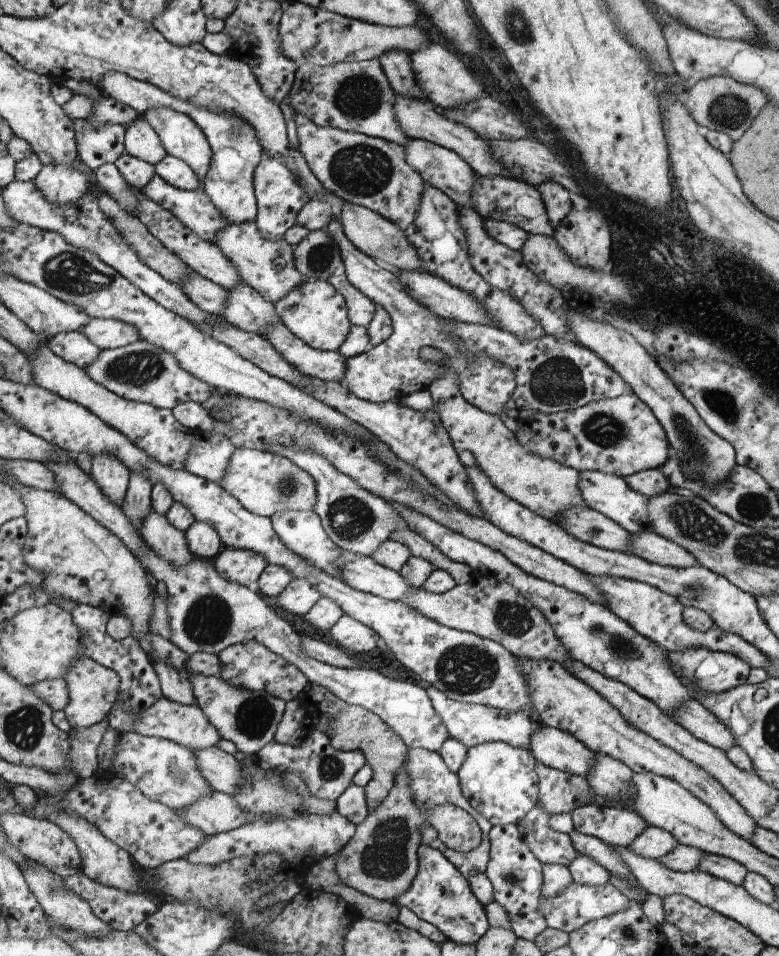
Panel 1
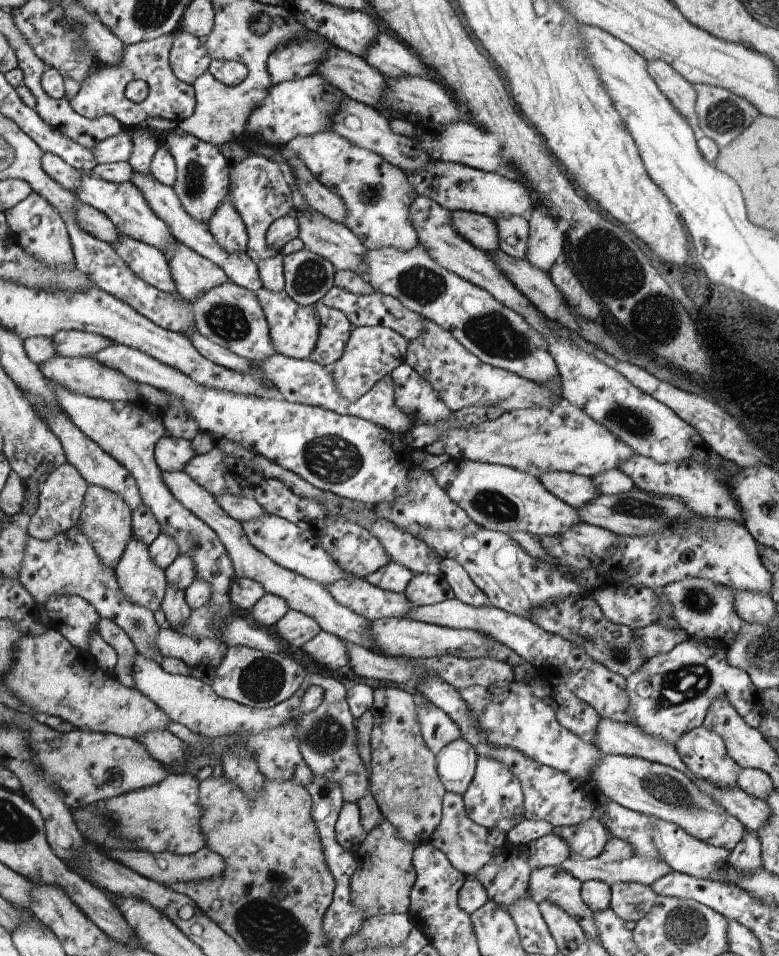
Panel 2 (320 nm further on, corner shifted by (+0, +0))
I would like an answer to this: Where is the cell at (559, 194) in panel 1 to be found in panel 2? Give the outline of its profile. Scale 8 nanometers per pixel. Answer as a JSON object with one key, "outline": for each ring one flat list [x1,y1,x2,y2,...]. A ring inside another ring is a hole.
{"outline":[[534,206,527,215,529,221,528,255,530,264,547,274,565,255,564,235,554,219,540,206]]}

